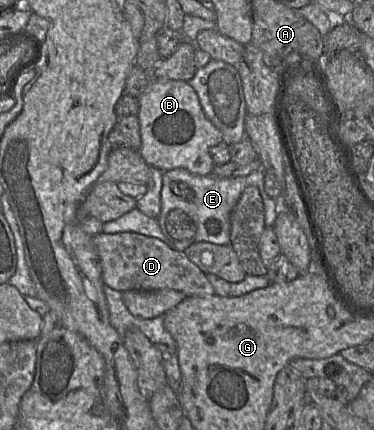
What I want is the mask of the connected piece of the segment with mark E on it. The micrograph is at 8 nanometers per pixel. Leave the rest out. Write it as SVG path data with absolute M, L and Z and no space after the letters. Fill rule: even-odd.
M262 167L253 171L247 176L236 177L236 178L218 177L216 175L213 175L212 173L206 176L200 176L200 175L193 174L183 168L175 168L172 170L164 171L162 177L163 179L162 179L162 189L161 189L161 216L160 216L161 222L165 222L165 227L166 227L166 217L168 213L173 209L180 209L183 212L185 212L196 224L195 235L191 239L177 240L178 242L186 241L187 243L192 241L193 244L197 242L210 242L217 245L229 244L231 211L239 201L243 190L250 185L256 186L259 189L259 192L261 194L263 204L264 204L265 227L274 229L274 223L277 217L277 213L276 213L277 200L269 197L265 191L265 183L264 183L265 170ZM173 183L175 183L177 189L178 187L183 186L184 191L188 191L188 192L184 193L184 195L180 195L180 196L176 195L173 192Z

